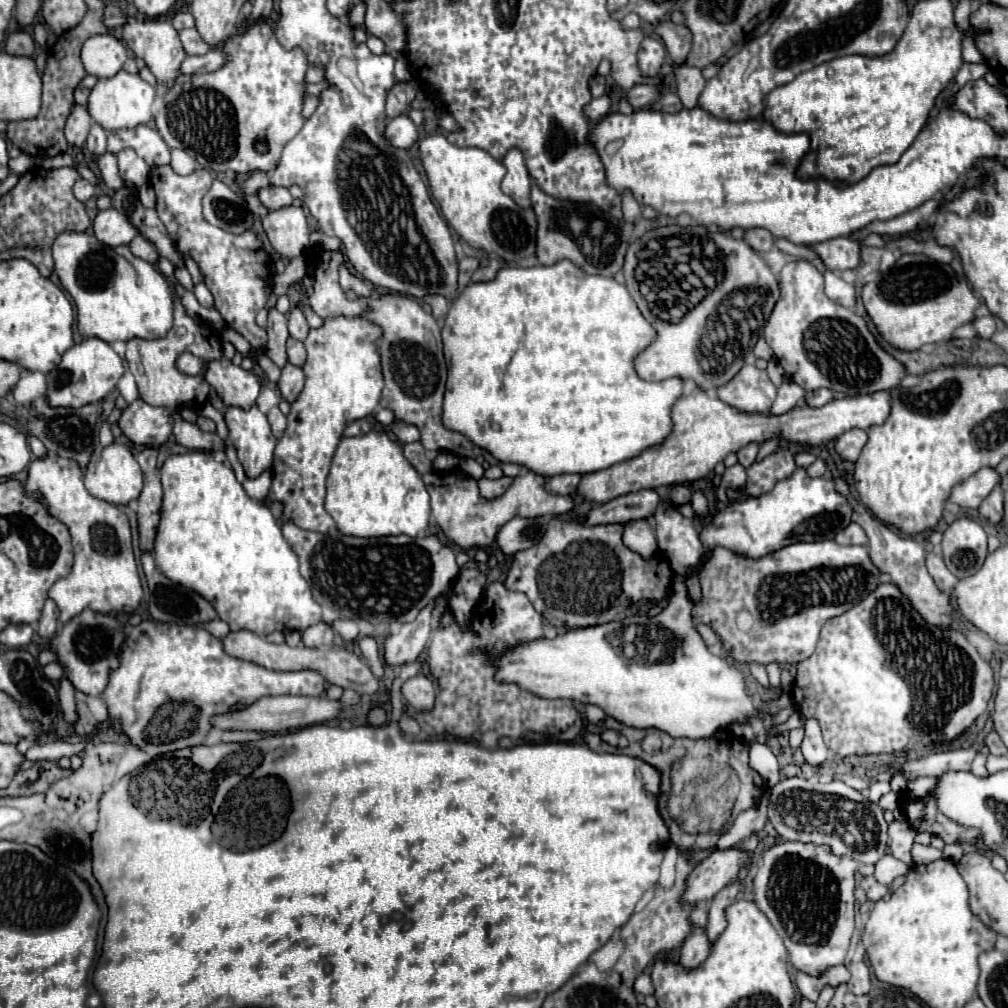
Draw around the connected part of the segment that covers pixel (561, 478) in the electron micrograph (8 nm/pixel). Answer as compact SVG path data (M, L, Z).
M558 474L558 476L552 476L548 478L548 484L546 488L554 494L576 494L578 490L578 484L582 480L582 474Z

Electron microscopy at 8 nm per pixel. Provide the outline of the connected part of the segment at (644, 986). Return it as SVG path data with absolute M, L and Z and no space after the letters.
M640 974L636 984L634 984L638 996L652 996L654 994L654 986L652 986L652 980L650 980L650 974Z

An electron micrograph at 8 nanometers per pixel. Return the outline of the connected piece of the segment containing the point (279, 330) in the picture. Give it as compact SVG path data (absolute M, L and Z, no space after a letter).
M276 308L268 310L268 344L266 356L278 366L284 368L288 362L286 356L286 340L288 340L288 320Z

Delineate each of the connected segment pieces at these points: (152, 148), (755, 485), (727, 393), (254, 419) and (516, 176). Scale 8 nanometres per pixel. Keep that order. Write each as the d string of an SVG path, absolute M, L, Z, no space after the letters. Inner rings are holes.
M138 126L108 132L108 152L116 154L124 148L132 148L140 158L144 158L150 166L168 166L170 150L154 128Z
M778 450L770 456L766 456L762 462L752 464L748 468L748 482L744 486L744 494L748 496L760 496L774 488L776 482L786 480L794 474L796 462L790 450Z
M744 364L726 386L718 388L718 398L744 412L766 412L776 398L776 386L770 382L766 370Z
M254 404L250 410L226 408L224 420L228 426L228 440L238 452L238 460L250 478L272 466L276 438L270 432L266 414Z
M512 148L502 164L506 166L506 176L502 180L502 192L506 192L520 208L530 208L532 202L530 202L530 188L532 188L532 182L530 182L530 174L528 174L528 168L524 164L524 158L522 158L522 152Z

